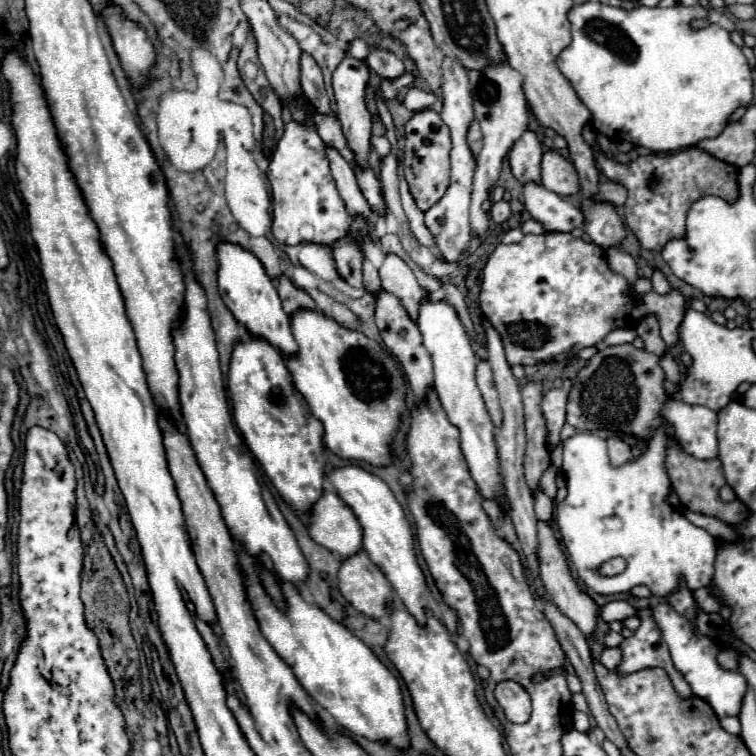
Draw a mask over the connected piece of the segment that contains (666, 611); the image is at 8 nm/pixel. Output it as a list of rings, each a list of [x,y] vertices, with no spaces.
[[[657,603],[651,607],[651,611],[653,611],[653,619],[657,623],[657,629],[661,631],[661,639],[669,647],[673,665],[683,675],[683,679],[691,685],[693,695],[699,699],[705,699],[713,707],[713,711],[719,719],[727,717],[727,715],[739,715],[741,699],[743,699],[743,693],[747,687],[745,677],[739,675],[737,671],[723,671],[715,661],[719,647],[705,635],[697,637],[697,633],[693,631],[693,625],[685,617],[681,617],[677,611],[673,611],[671,605]]]

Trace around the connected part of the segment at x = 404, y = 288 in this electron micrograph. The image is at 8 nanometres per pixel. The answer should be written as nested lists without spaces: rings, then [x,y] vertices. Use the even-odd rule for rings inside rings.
[[[387,253],[385,263],[379,267],[379,277],[383,289],[397,295],[403,307],[407,309],[407,313],[411,315],[411,319],[415,321],[419,311],[419,301],[425,295],[425,291],[419,287],[409,265],[399,255]]]

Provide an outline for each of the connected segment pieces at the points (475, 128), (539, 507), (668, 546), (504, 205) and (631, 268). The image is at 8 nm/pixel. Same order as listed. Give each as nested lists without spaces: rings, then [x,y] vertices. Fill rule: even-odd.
[[[473,121],[469,125],[469,131],[467,131],[467,143],[469,143],[469,149],[473,153],[473,157],[477,159],[479,151],[481,151],[481,129],[479,129],[479,123]]]
[[[539,489],[533,491],[533,499],[535,499],[535,515],[539,521],[549,521],[553,515],[553,501]]]
[[[657,429],[651,441],[647,443],[647,451],[641,453],[637,461],[629,461],[621,467],[611,467],[607,457],[607,443],[601,437],[579,431],[563,441],[561,471],[565,473],[565,481],[567,481],[567,497],[565,501],[557,503],[555,517],[571,563],[575,565],[579,577],[583,577],[583,583],[599,595],[625,593],[635,585],[647,585],[653,595],[667,597],[677,589],[679,575],[685,575],[687,587],[691,591],[707,587],[713,579],[715,555],[719,547],[717,539],[709,535],[705,529],[695,527],[691,521],[687,521],[667,503],[671,483],[663,465],[665,445],[667,445],[667,435],[663,429]],[[611,557],[625,557],[627,569],[615,577],[601,577],[599,573],[595,573],[595,569]]]
[[[503,199],[503,201],[493,203],[489,213],[491,213],[491,219],[493,219],[495,223],[503,223],[503,221],[509,219],[509,215],[511,215],[511,207],[509,207],[509,203]]]
[[[617,245],[615,247],[609,247],[607,249],[607,261],[609,261],[609,267],[615,273],[623,275],[629,281],[629,285],[633,285],[633,281],[637,279],[637,263],[635,263],[635,259],[629,253],[625,253]]]

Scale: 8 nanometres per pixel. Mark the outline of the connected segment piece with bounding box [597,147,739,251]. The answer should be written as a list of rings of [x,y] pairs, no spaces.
[[[687,147],[675,153],[655,153],[649,157],[637,157],[635,161],[629,163],[619,163],[619,161],[605,161],[605,165],[597,165],[601,175],[607,177],[609,181],[615,181],[627,189],[627,201],[625,201],[625,223],[627,227],[637,235],[639,243],[643,249],[651,251],[661,251],[663,245],[669,239],[683,237],[685,233],[685,215],[689,205],[703,197],[703,195],[717,195],[727,201],[737,199],[737,177],[739,169],[735,165],[729,165],[725,161],[715,159],[707,151],[701,151],[699,147]]]

